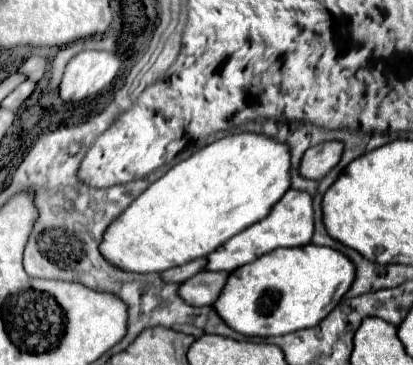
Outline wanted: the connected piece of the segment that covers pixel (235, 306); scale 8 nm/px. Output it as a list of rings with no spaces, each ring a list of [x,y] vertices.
[[[306,244],[300,248],[276,248],[248,266],[236,268],[214,308],[220,318],[246,336],[282,336],[322,322],[342,300],[356,278],[352,260],[342,252]]]

